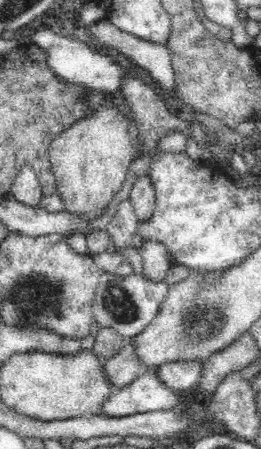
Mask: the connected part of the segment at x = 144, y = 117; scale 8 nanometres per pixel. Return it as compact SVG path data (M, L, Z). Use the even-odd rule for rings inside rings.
M127 75L118 91L125 97L132 115L136 116L140 124L138 130L146 140L146 147L153 146L155 140L166 135L167 131L189 133L188 124L171 115L161 93L151 89L144 81Z

